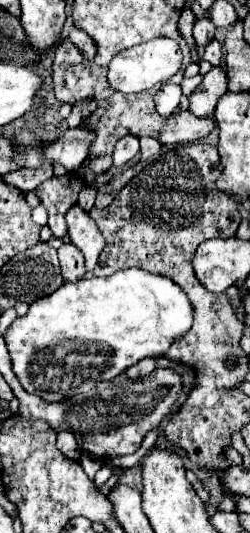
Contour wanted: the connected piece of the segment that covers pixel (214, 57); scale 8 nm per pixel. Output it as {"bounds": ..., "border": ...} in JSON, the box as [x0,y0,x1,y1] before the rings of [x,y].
{"bounds":[204,39,222,65],"border":[[[212,39],[210,45],[206,45],[204,59],[210,61],[212,65],[220,65],[222,63],[222,47],[220,47],[220,43],[216,39]]]}

